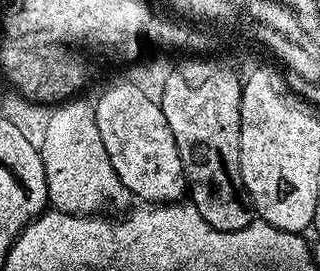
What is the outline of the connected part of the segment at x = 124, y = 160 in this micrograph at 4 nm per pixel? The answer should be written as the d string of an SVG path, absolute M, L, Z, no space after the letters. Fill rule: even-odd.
M127 78L110 85L100 97L95 97L94 103L98 134L102 134L106 154L110 154L110 166L114 166L114 174L118 174L125 190L145 205L183 201L186 181L182 158L159 103Z

